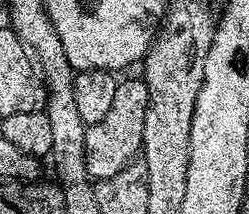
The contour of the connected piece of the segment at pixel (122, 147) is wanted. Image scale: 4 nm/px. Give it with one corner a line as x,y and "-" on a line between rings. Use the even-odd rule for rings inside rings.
141,77
122,78
112,99
112,109
104,120
86,127
86,153
92,159
92,174
101,180
116,176
139,157
144,136
144,116
148,116
148,88

